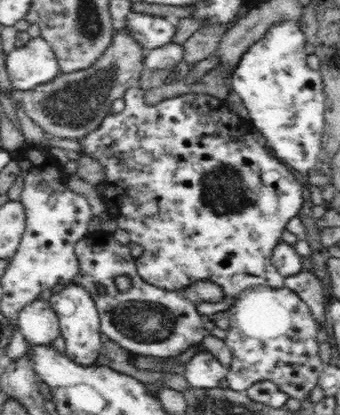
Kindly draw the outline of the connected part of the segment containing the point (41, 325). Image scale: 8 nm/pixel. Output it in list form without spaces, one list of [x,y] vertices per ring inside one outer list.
[[[36,300],[18,312],[19,332],[30,347],[50,346],[61,333],[59,318],[48,302]]]

